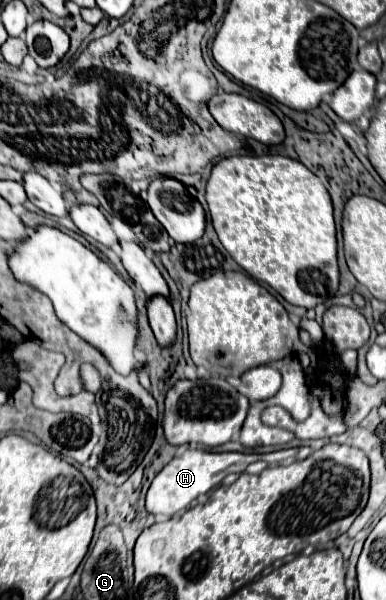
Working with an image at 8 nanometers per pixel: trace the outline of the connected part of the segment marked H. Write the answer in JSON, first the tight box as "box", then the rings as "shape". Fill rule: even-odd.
{"box":[147,449,287,515],"shape":[[[187,449],[181,457],[171,459],[153,479],[149,491],[147,491],[147,511],[153,515],[173,515],[181,509],[187,509],[193,499],[199,495],[211,491],[215,485],[219,485],[229,473],[243,473],[245,467],[257,459],[263,459],[267,463],[281,463],[287,457],[281,455],[283,451],[267,453],[267,455],[245,455],[245,453],[211,453],[211,451],[201,451],[201,449]]]}

